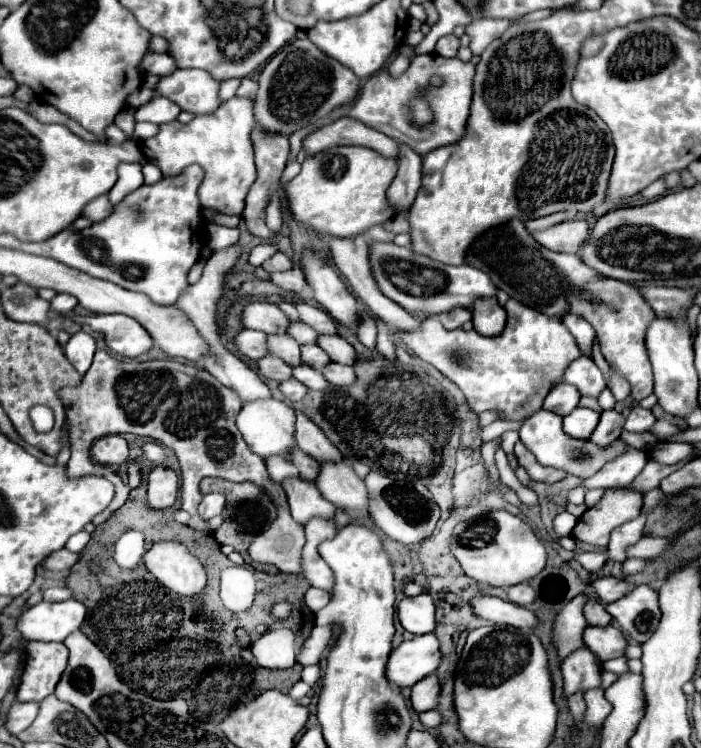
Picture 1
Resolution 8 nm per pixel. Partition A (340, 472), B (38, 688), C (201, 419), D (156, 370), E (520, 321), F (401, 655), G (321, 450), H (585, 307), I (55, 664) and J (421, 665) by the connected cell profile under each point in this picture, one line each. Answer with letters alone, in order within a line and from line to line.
A
B I
C D
E
F J
G
H

